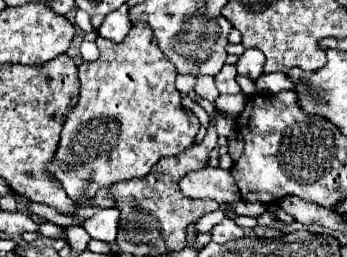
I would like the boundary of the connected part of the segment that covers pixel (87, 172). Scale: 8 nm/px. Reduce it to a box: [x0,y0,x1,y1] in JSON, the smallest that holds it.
[46,21,200,207]

